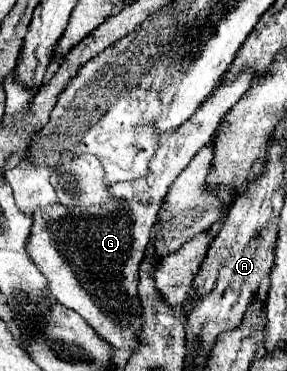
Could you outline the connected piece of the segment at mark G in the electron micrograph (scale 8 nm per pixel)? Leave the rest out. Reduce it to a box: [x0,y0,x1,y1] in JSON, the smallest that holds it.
[28,70,254,352]

